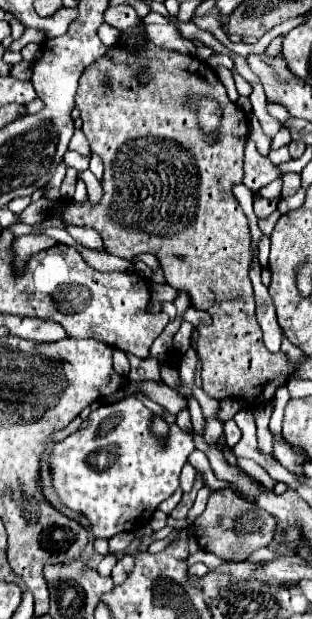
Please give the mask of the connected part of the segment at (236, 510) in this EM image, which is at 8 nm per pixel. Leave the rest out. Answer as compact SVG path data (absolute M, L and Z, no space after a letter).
M232 490L212 492L206 510L194 522L196 538L200 546L208 552L214 552L224 560L246 560L258 548L266 548L276 534L276 520L266 510L260 510L244 500L240 500Z

